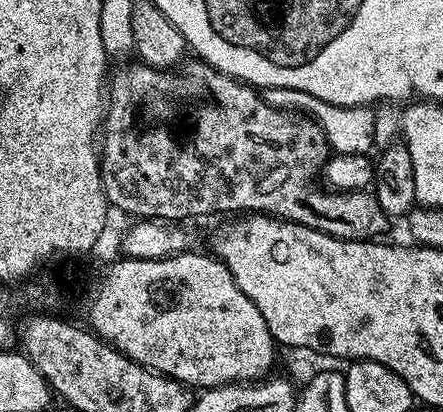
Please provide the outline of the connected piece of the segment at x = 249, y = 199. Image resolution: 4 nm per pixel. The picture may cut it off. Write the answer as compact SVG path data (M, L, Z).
M186 60L177 68L157 70L145 64L138 66L126 66L123 70L113 71L108 82L108 105L104 110L104 121L100 131L100 161L102 163L102 187L106 193L107 203L126 214L135 214L138 220L165 220L175 224L181 223L182 218L202 218L205 214L230 214L235 212L265 212L271 216L277 216L288 222L296 222L299 226L307 226L313 230L319 230L325 234L331 234L337 238L351 240L374 240L385 235L392 225L392 218L386 214L377 202L375 195L369 189L353 190L352 192L338 192L329 188L323 188L316 181L316 176L321 175L322 165L331 157L330 145L326 143L326 137L317 122L313 118L299 117L299 122L294 122L293 113L272 108L262 99L261 93L255 87L239 82L236 78L229 78L221 74L214 67L201 60Z

